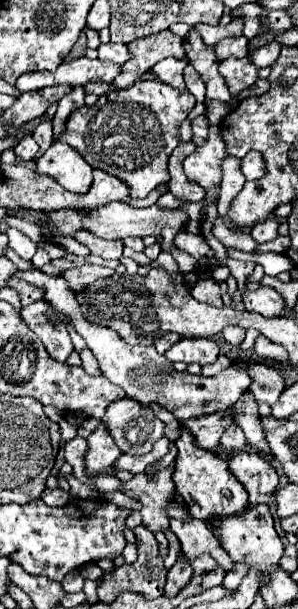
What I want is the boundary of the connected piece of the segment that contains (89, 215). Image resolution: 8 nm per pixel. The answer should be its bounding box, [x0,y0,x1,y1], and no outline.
[47,203,198,274]

